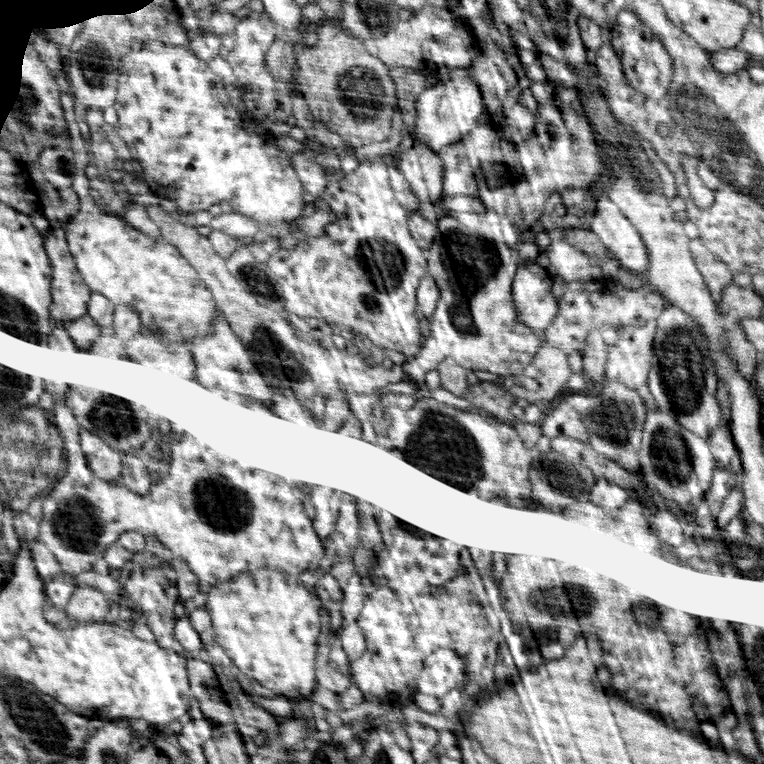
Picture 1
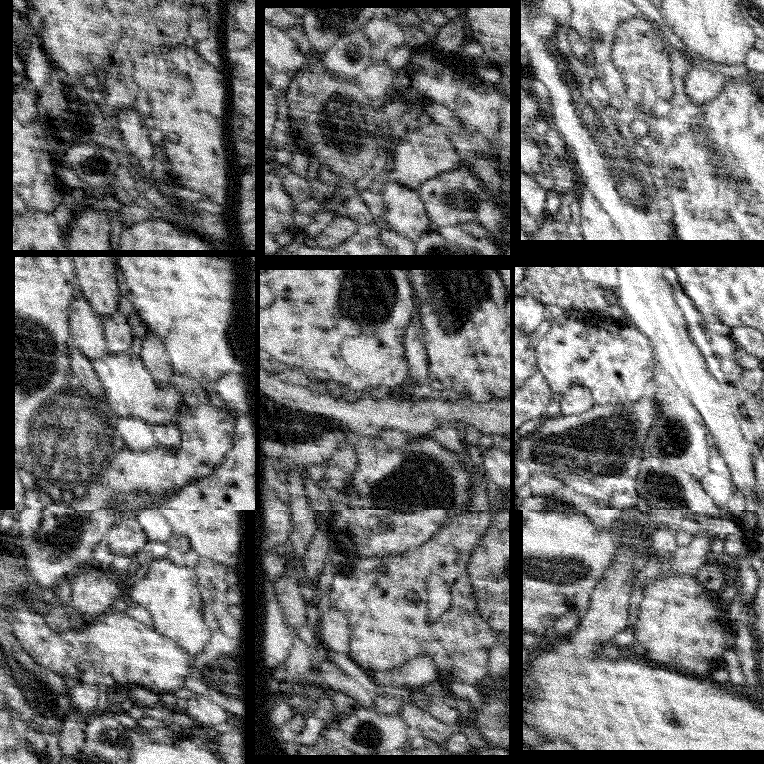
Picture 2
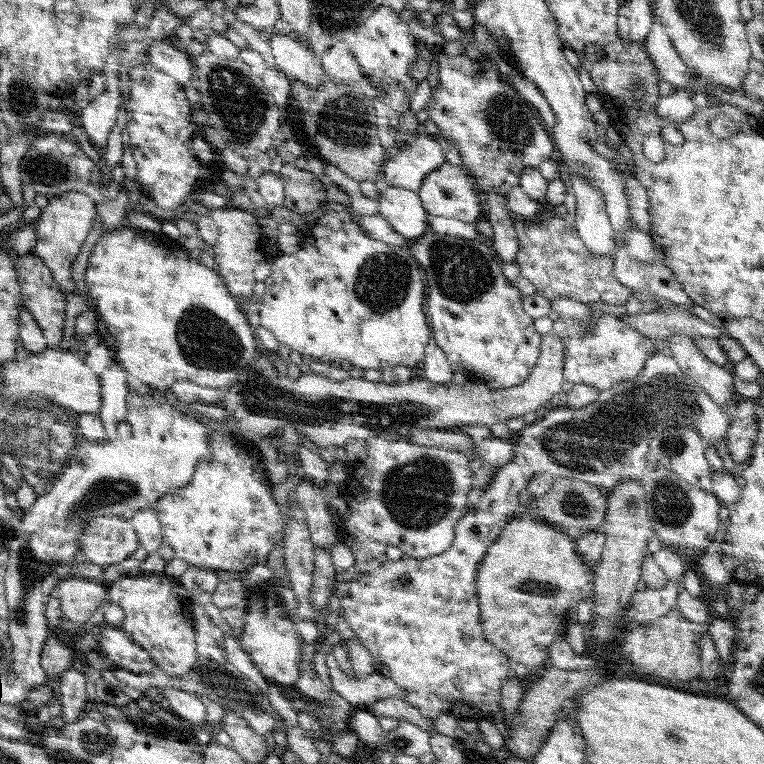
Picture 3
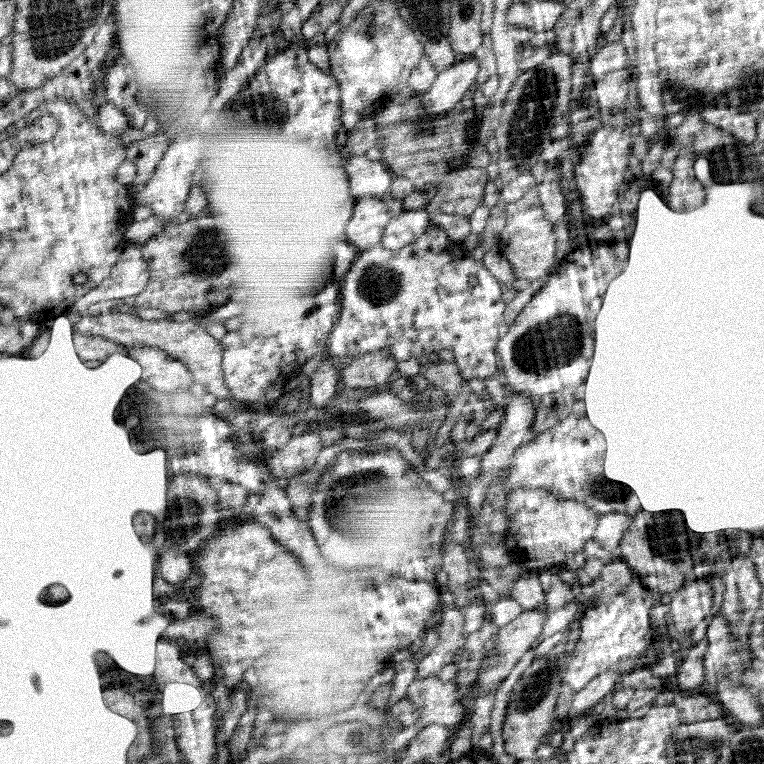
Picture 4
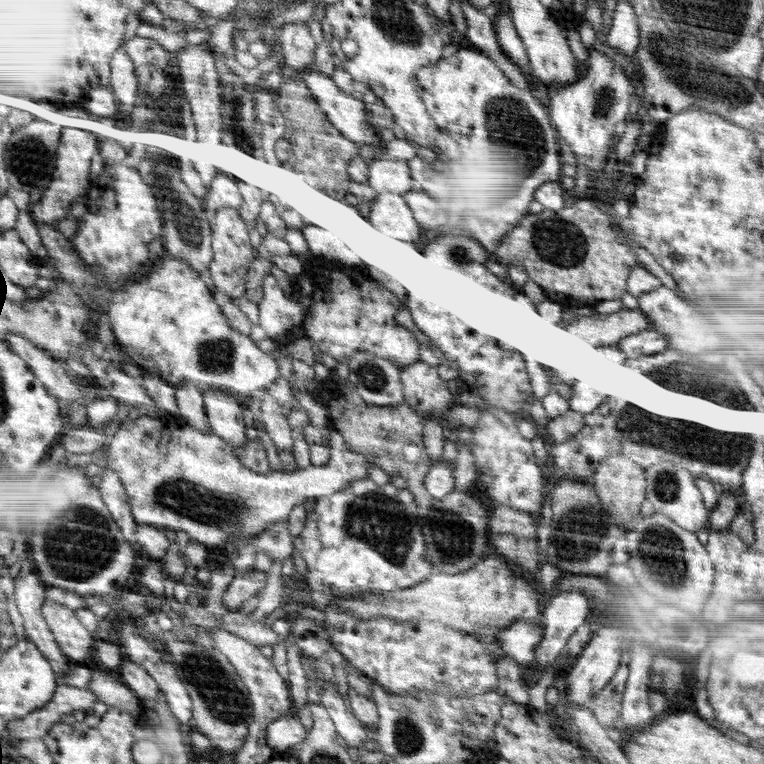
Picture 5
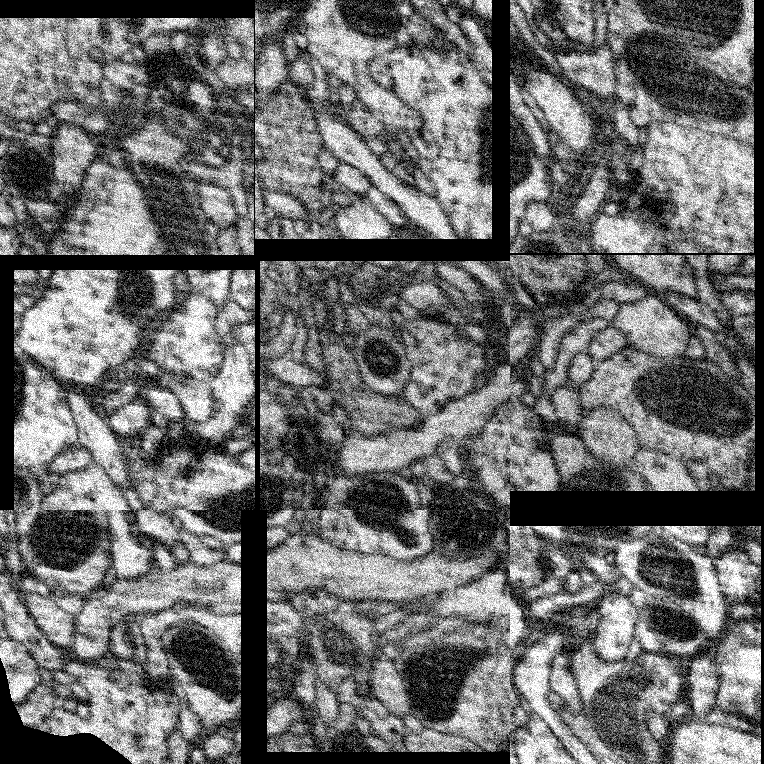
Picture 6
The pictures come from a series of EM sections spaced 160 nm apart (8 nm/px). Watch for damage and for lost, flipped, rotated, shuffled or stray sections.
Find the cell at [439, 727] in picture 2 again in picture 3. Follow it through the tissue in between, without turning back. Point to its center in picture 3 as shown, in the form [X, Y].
[396, 708]

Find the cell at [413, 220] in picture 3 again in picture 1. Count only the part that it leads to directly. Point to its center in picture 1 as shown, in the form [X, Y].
[423, 171]

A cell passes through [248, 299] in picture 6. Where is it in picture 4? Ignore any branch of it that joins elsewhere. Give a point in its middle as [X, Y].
[528, 242]

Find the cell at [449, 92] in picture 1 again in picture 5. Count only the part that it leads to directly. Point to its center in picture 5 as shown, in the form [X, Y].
[391, 175]

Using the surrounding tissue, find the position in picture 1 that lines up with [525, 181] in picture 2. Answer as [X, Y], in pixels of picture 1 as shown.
[533, 176]

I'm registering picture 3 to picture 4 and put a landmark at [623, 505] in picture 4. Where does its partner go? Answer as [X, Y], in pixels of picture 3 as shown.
[140, 505]

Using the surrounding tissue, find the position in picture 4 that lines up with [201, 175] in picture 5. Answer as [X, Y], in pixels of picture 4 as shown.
[559, 169]

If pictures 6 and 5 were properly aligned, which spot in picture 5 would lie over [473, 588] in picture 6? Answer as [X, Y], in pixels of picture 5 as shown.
[453, 619]

